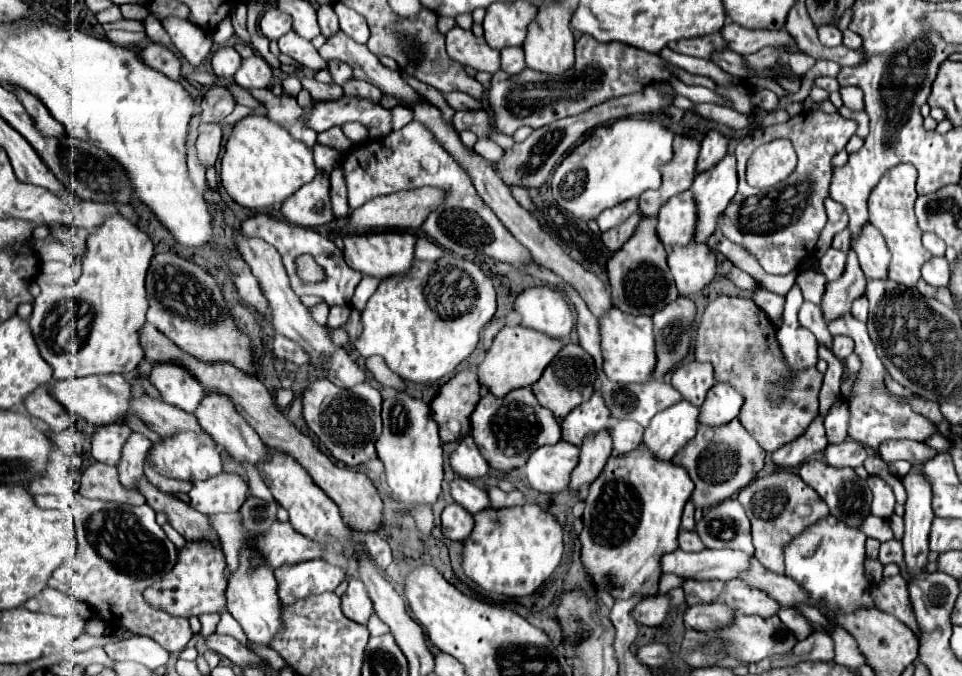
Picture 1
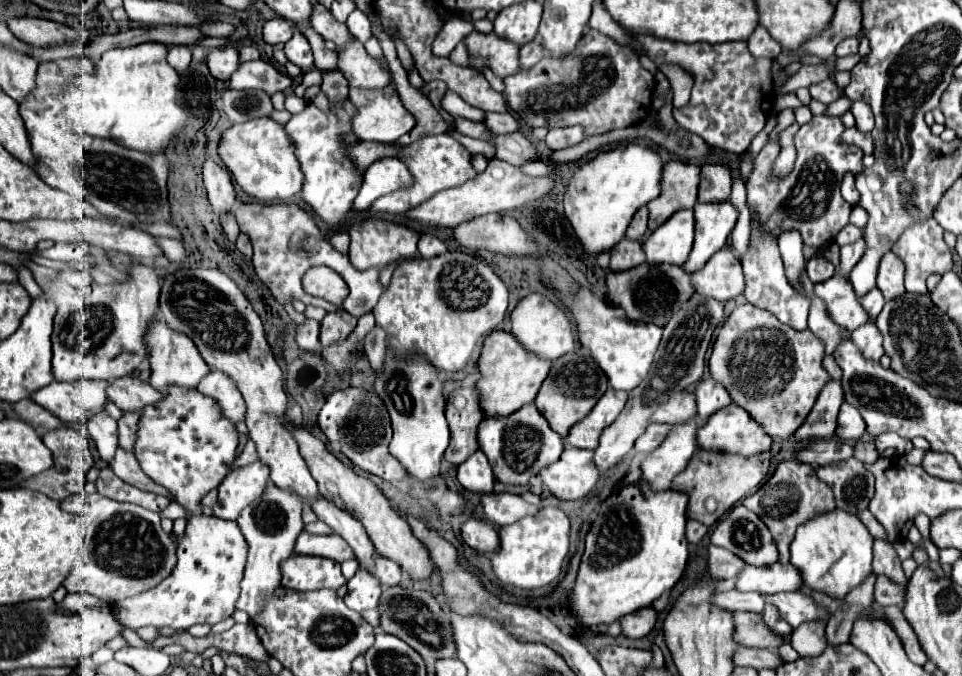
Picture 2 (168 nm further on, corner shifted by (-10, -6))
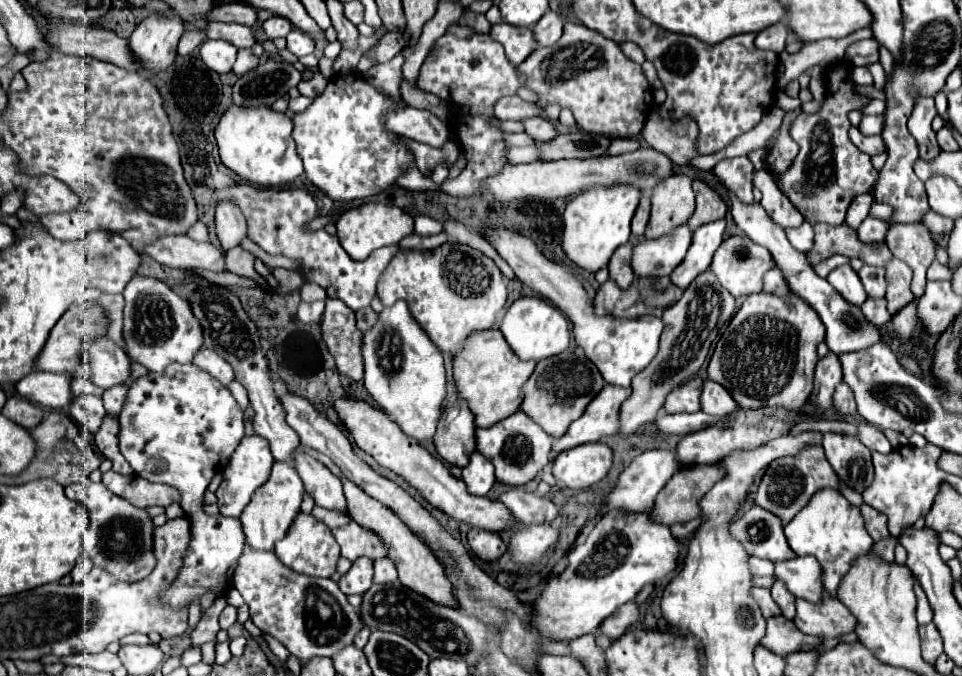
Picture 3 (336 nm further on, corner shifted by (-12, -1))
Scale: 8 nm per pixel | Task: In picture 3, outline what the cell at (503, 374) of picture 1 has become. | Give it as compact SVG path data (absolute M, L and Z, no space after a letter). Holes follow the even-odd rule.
M499 329L473 333L465 341L463 351L453 361L453 371L457 391L463 399L467 399L475 415L477 427L491 427L521 407L523 403L521 387L527 383L527 377L531 377L531 373L535 371L535 365L537 365L535 361L521 361L513 353L513 349L509 347Z

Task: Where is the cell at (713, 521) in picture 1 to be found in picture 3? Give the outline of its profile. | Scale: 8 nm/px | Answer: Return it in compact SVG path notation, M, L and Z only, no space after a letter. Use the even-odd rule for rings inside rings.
M747 507L743 515L731 523L729 533L743 545L749 555L759 559L775 563L795 557L783 535L781 521L763 507Z

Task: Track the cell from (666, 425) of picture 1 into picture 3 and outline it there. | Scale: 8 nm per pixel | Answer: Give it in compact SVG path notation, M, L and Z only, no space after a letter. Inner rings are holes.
M657 449L657 451L645 451L641 455L637 455L631 465L619 475L613 491L609 493L609 503L605 507L605 511L611 509L627 509L627 511L643 511L655 505L655 497L657 493L665 487L665 483L673 477L673 473L679 469L675 451L669 449Z

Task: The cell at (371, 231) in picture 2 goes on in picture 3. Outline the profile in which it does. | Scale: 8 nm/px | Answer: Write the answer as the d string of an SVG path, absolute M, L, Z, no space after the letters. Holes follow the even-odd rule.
M363 203L359 207L353 207L345 211L337 219L337 237L343 245L343 249L353 257L355 261L367 259L375 249L387 247L387 245L397 245L403 237L413 233L413 217L405 211L401 211L395 205L385 205L385 203Z

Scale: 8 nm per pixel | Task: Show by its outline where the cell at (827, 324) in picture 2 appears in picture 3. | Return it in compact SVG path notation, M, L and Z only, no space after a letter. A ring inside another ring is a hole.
M731 197L731 213L733 213L733 221L747 233L747 237L751 241L755 241L757 245L763 245L765 249L769 249L771 257L777 261L777 267L783 271L787 285L791 287L791 291L801 297L809 307L815 309L815 313L819 315L819 319L823 321L827 335L825 335L825 343L833 353L851 353L851 351L861 351L867 349L871 345L875 345L877 341L881 341L881 331L875 329L861 313L859 307L849 305L823 277L819 277L813 267L809 265L805 253L797 251L785 231L775 225L775 221L771 221L771 217L765 213L765 209L761 205L743 205L737 197Z

